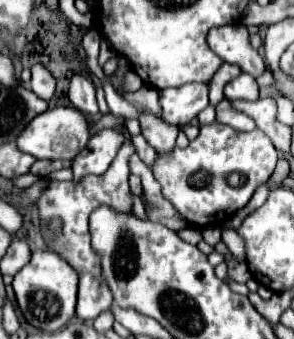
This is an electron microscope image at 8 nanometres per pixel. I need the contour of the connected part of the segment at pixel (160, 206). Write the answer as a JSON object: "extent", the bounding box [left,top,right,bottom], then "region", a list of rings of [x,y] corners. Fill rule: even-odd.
{"extent":[129,154,187,230],"region":[[[133,154],[133,158],[129,158],[129,168],[133,174],[139,174],[141,182],[143,182],[143,196],[149,204],[149,208],[147,208],[149,220],[159,222],[171,230],[185,228],[187,222],[181,218],[181,214],[177,214],[173,204],[161,194],[159,182],[153,178],[153,172],[139,160],[137,154]]]}

